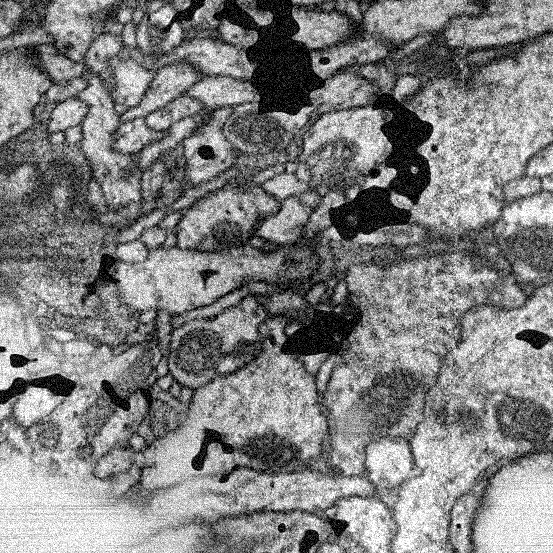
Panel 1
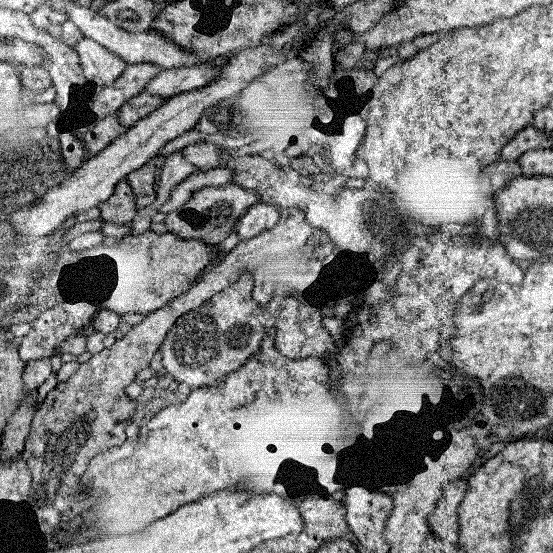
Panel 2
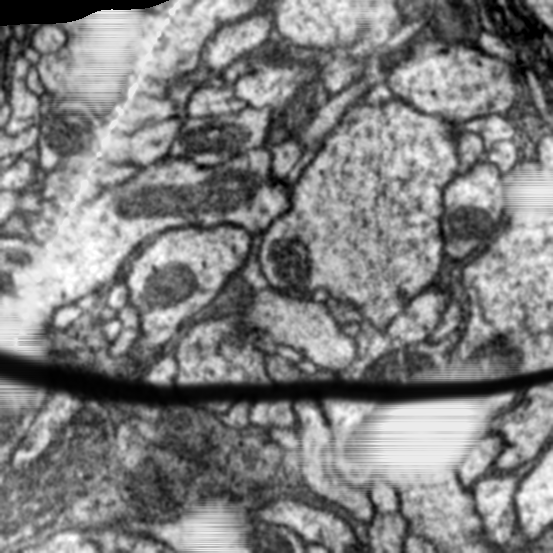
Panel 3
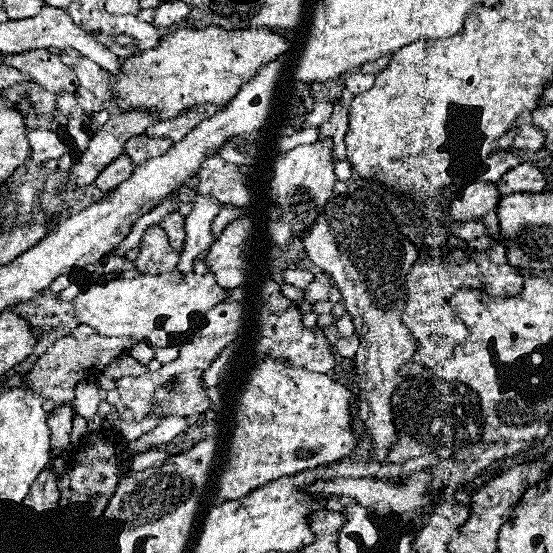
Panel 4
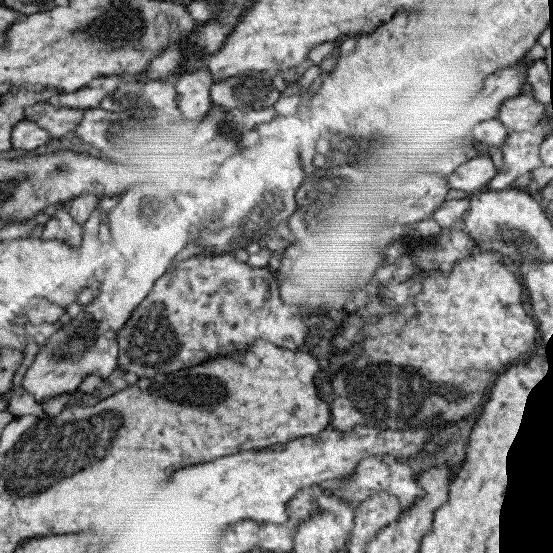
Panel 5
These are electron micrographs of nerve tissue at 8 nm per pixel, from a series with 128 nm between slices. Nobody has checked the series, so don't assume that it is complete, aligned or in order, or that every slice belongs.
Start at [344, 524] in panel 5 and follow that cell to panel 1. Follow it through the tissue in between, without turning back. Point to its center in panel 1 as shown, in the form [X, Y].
[368, 522]

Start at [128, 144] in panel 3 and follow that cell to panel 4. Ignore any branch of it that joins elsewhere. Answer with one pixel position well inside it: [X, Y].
[94, 91]

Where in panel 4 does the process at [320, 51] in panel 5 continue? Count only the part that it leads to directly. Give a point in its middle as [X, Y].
[374, 67]

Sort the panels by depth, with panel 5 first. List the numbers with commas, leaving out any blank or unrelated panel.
5, 4, 2, 1, 3

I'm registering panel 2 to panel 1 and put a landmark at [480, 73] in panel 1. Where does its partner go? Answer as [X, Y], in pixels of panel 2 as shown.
[463, 53]

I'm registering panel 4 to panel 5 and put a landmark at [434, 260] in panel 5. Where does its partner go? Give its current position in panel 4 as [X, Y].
[478, 277]

